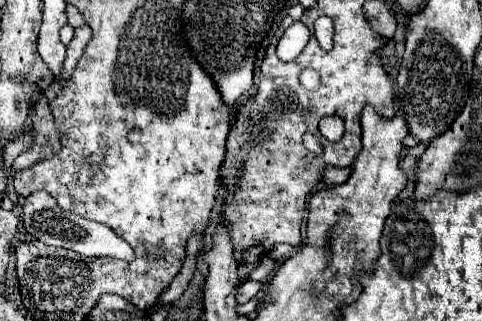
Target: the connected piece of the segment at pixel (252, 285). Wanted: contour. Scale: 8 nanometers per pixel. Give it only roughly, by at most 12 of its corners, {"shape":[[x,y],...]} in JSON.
{"shape":[[252,280],[240,284],[236,294],[238,304],[248,302],[262,288]]}

